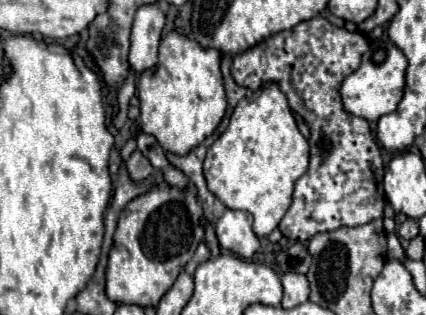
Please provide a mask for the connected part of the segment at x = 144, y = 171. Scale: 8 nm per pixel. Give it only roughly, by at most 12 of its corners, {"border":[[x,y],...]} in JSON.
{"border":[[140,150],[128,158],[130,178],[142,182],[154,170]]}

